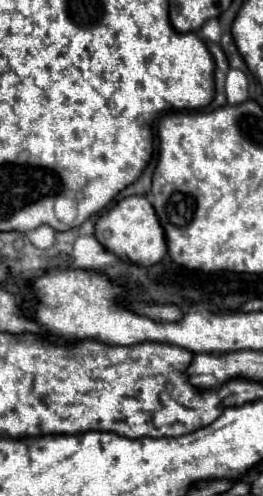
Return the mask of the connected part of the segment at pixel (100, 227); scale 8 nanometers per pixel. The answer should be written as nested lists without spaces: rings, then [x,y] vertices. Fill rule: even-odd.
[[[128,196],[128,198],[122,198],[120,202],[116,202],[106,214],[102,214],[98,218],[94,236],[106,250],[116,254],[120,260],[124,260],[124,262],[130,260],[138,266],[158,264],[168,252],[164,230],[146,196]]]

